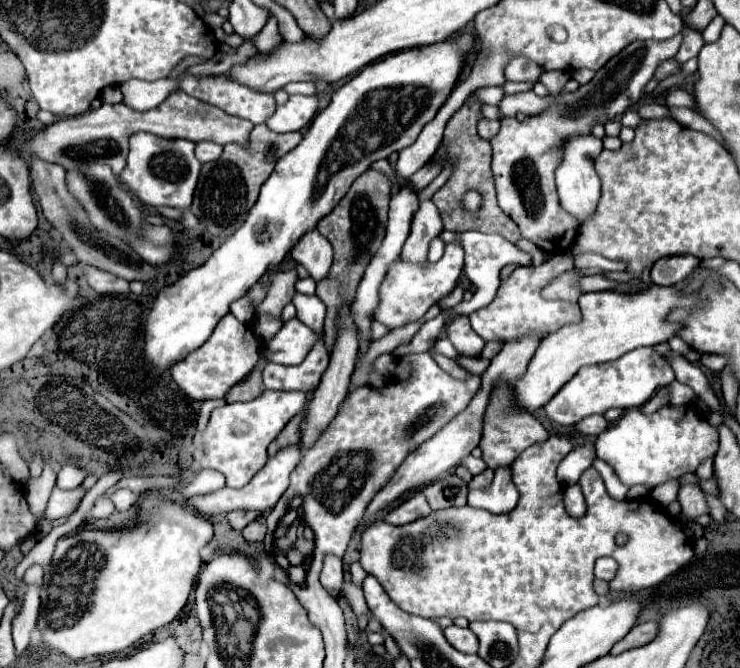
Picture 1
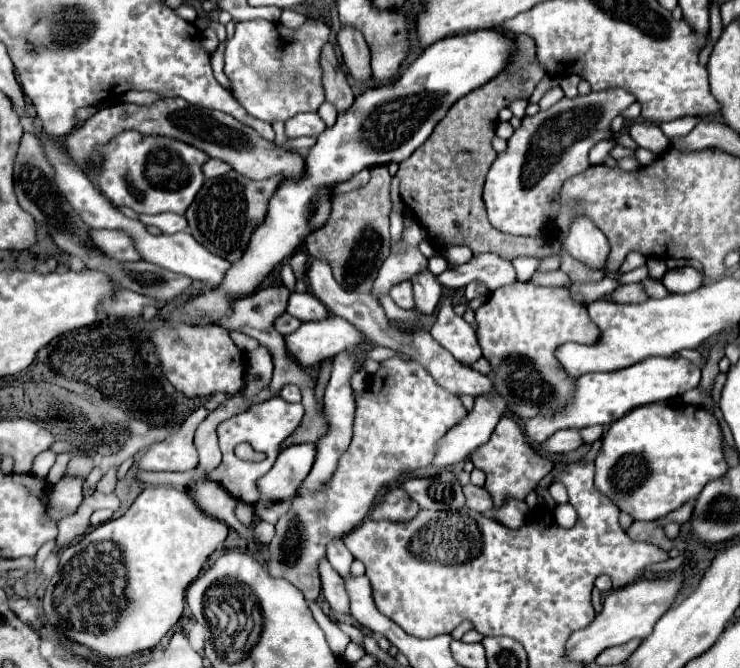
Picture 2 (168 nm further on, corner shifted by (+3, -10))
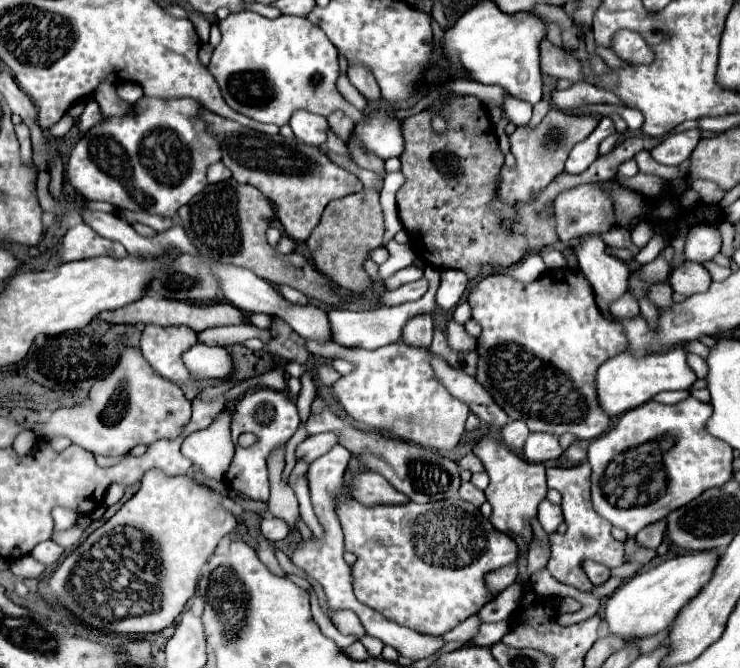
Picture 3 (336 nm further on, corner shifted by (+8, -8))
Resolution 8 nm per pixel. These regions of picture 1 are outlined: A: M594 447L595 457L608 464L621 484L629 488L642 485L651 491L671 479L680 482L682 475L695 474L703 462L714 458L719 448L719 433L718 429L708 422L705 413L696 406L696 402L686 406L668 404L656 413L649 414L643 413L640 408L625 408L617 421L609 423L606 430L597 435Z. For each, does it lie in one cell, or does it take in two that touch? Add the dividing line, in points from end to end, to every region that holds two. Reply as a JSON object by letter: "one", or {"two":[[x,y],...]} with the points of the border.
{"A":"one"}

